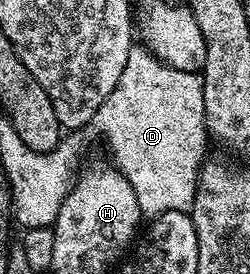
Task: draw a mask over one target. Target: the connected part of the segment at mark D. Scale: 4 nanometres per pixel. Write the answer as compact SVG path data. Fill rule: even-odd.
M133 45L130 57L126 57L126 69L122 69L122 77L118 77L118 85L114 85L114 93L102 101L86 131L87 134L104 135L105 141L112 146L111 162L130 181L138 197L141 216L155 217L171 211L191 212L200 164L206 159L204 142L210 139L204 126L204 81L197 72L174 69L147 47Z

